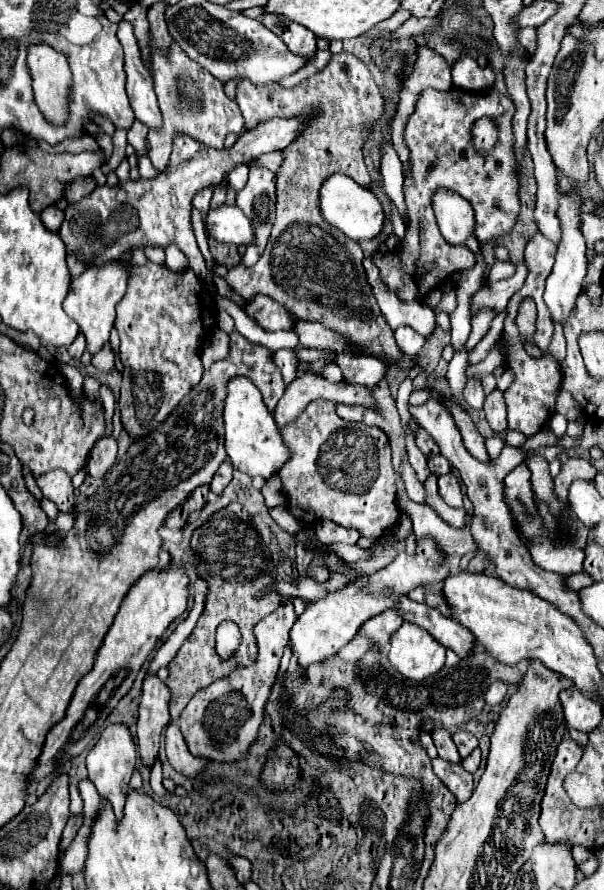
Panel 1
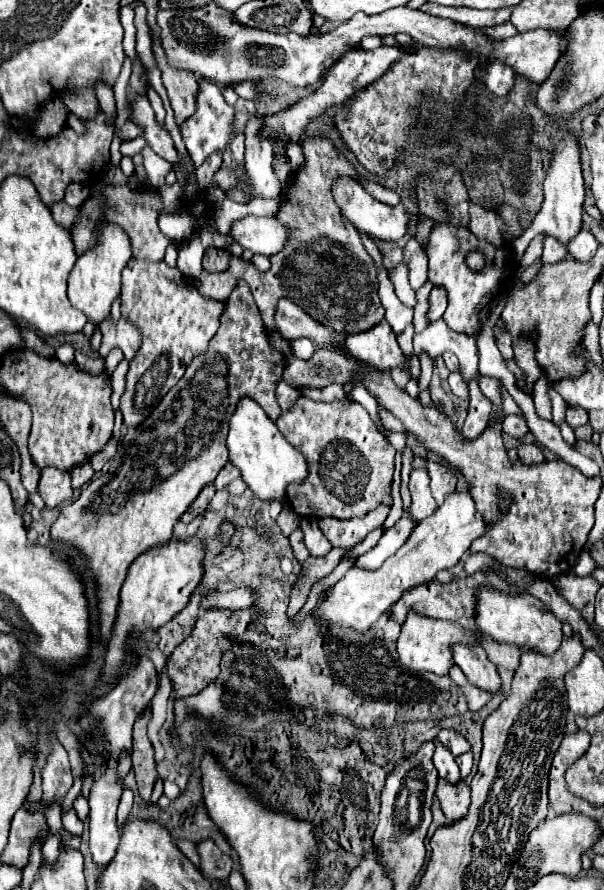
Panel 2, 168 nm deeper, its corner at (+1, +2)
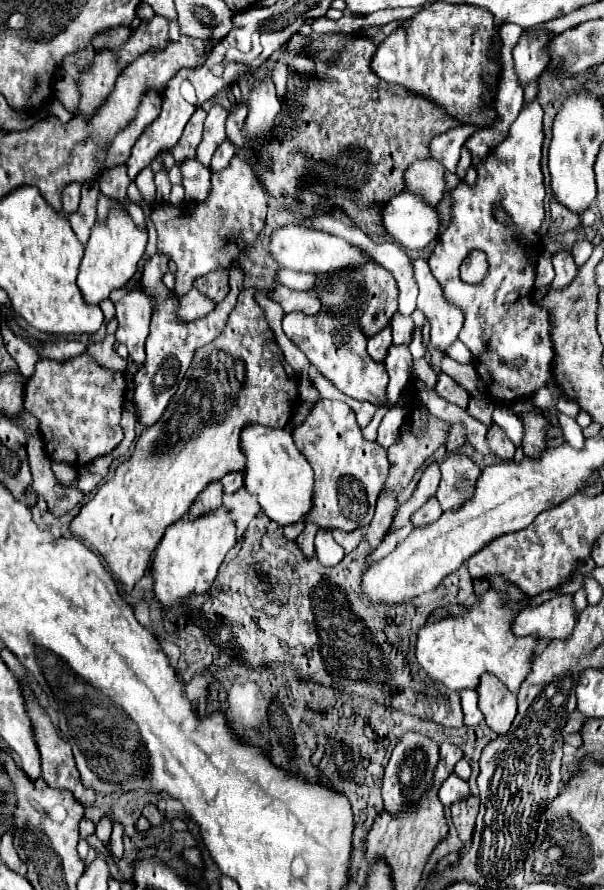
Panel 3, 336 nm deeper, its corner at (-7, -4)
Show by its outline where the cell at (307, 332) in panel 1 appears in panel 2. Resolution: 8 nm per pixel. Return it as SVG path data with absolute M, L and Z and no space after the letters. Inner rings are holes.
M382 320L380 324L376 324L366 332L346 336L344 352L368 366L380 368L382 372L392 370L396 366L406 366L410 368L410 374L414 380L418 380L420 376L420 360L416 356L406 358L402 354L396 342L396 334L392 332L386 320Z

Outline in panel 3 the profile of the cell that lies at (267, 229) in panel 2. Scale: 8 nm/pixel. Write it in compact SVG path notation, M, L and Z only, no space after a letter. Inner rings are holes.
M286 224L282 228L276 228L270 234L270 244L268 244L268 254L288 270L298 270L298 272L312 272L312 274L326 274L334 272L340 268L354 268L370 260L368 254L364 254L360 248L348 244L346 240L318 232L318 230L308 230L298 224Z

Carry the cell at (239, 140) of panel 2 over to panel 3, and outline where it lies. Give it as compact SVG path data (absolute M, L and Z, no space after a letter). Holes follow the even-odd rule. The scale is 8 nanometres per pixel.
M238 104L236 110L228 116L228 122L226 122L226 134L228 134L228 140L234 144L236 150L242 150L244 148L244 120L246 120L246 104Z

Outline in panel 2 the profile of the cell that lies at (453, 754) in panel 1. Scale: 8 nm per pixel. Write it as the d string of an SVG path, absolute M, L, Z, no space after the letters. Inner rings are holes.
M436 744L436 752L434 752L434 766L438 770L438 778L442 780L448 780L450 784L458 784L462 778L460 778L460 770L456 768L456 762L454 762L454 756L450 752L446 752L444 746Z

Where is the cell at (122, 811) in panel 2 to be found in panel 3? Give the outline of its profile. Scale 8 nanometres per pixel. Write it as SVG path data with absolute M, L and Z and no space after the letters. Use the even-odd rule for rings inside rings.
M120 823L113 824L113 830L110 836L109 850L115 861L122 858L124 854L123 844L123 826Z

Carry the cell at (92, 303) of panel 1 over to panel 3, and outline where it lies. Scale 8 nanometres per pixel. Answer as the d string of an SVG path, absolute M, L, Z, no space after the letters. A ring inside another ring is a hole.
M120 208L112 210L106 224L96 224L92 228L92 234L80 264L80 272L78 272L78 288L82 292L84 302L88 302L90 306L98 306L102 300L110 298L114 290L124 288L124 284L136 272L136 264L146 250L146 242L148 242L148 234L140 230L132 222L130 214L124 214L124 210Z

